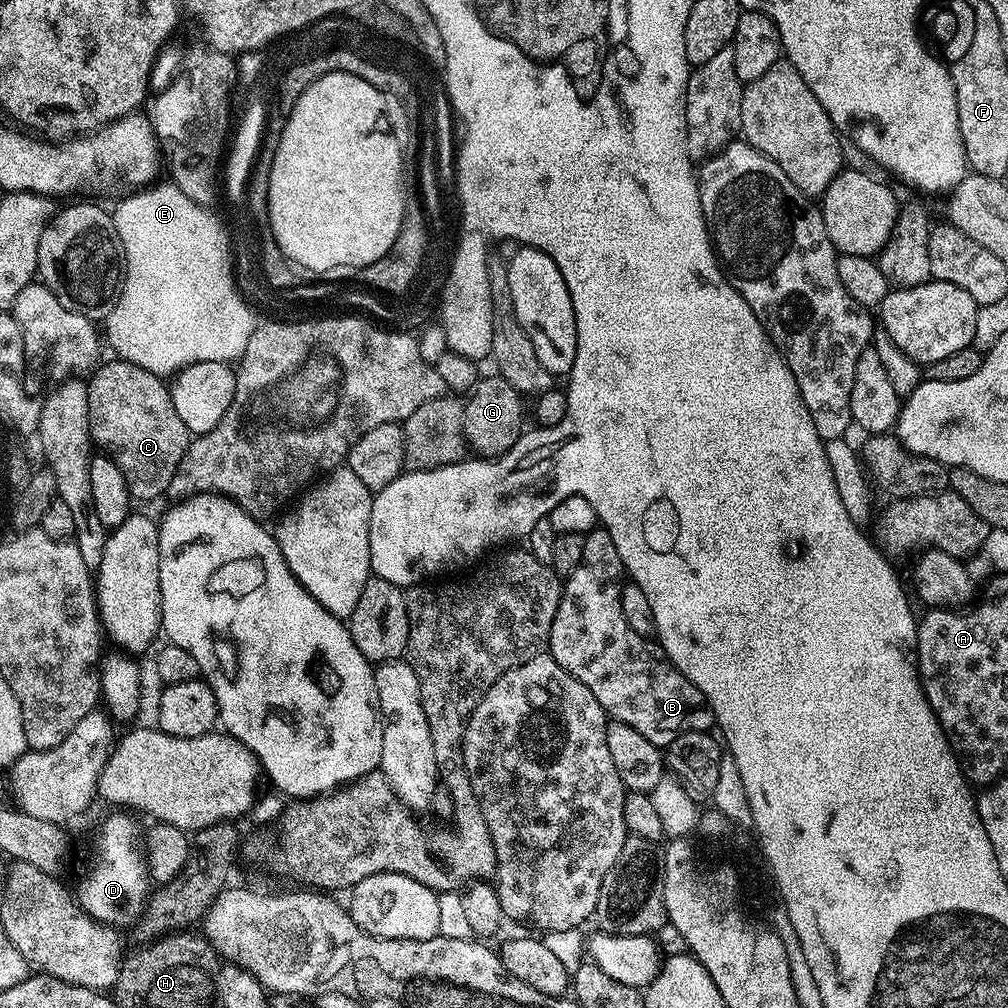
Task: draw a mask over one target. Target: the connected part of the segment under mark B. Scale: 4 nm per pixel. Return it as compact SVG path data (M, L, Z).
M597 526L584 537L582 546L582 562L566 577L562 584L558 614L554 614L554 622L550 626L547 651L558 662L558 666L566 669L578 682L582 682L598 698L605 713L612 720L622 722L626 726L634 726L642 738L654 742L658 746L667 746L687 732L707 732L715 725L716 716L712 707L704 703L702 690L690 682L670 662L664 653L663 643L655 639L634 634L622 614L622 590L626 580L624 563L618 554L618 546L614 546L614 538L610 538L608 528Z

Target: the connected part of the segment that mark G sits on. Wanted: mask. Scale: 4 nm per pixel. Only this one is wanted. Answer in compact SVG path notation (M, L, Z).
M499 374L481 375L472 391L467 393L464 405L464 433L468 439L469 449L484 458L503 456L518 442L525 431L524 401L521 392Z

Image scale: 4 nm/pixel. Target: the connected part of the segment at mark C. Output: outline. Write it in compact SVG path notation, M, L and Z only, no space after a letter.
M112 358L109 364L101 363L91 373L90 379L92 381L86 389L88 428L92 431L92 439L98 445L99 451L107 454L118 466L118 470L122 470L128 495L133 501L156 500L159 496L163 497L170 486L170 478L174 478L190 443L186 422L182 422L182 418L178 418L178 410L174 410L169 385L150 370L142 370L142 366L119 358Z

